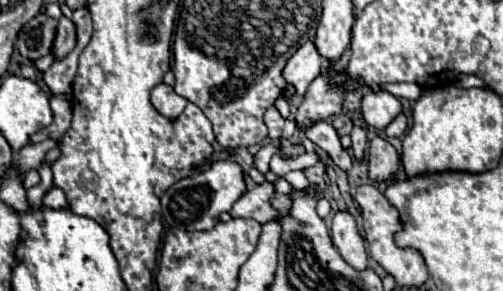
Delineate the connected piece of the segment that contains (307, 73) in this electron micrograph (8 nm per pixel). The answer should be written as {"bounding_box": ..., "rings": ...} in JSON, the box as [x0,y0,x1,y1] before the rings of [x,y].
{"bounding_box":[283,41,323,95],"rings":[[[307,41],[287,61],[283,69],[283,77],[287,79],[287,83],[295,87],[296,93],[303,95],[305,87],[321,73],[321,63],[323,63],[323,57],[319,55],[315,43]]]}

